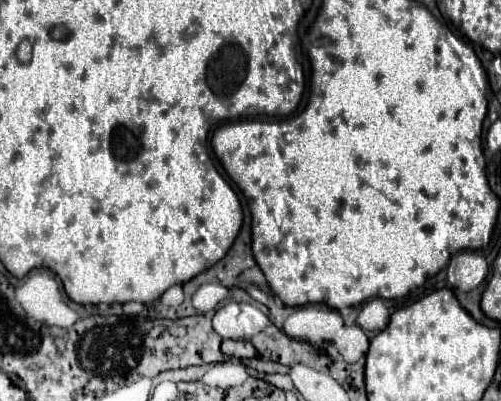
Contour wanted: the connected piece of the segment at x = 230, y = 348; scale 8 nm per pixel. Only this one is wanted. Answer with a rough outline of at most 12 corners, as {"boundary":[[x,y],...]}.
{"boundary":[[223,341],[221,351],[229,359],[257,355],[249,341]]}

